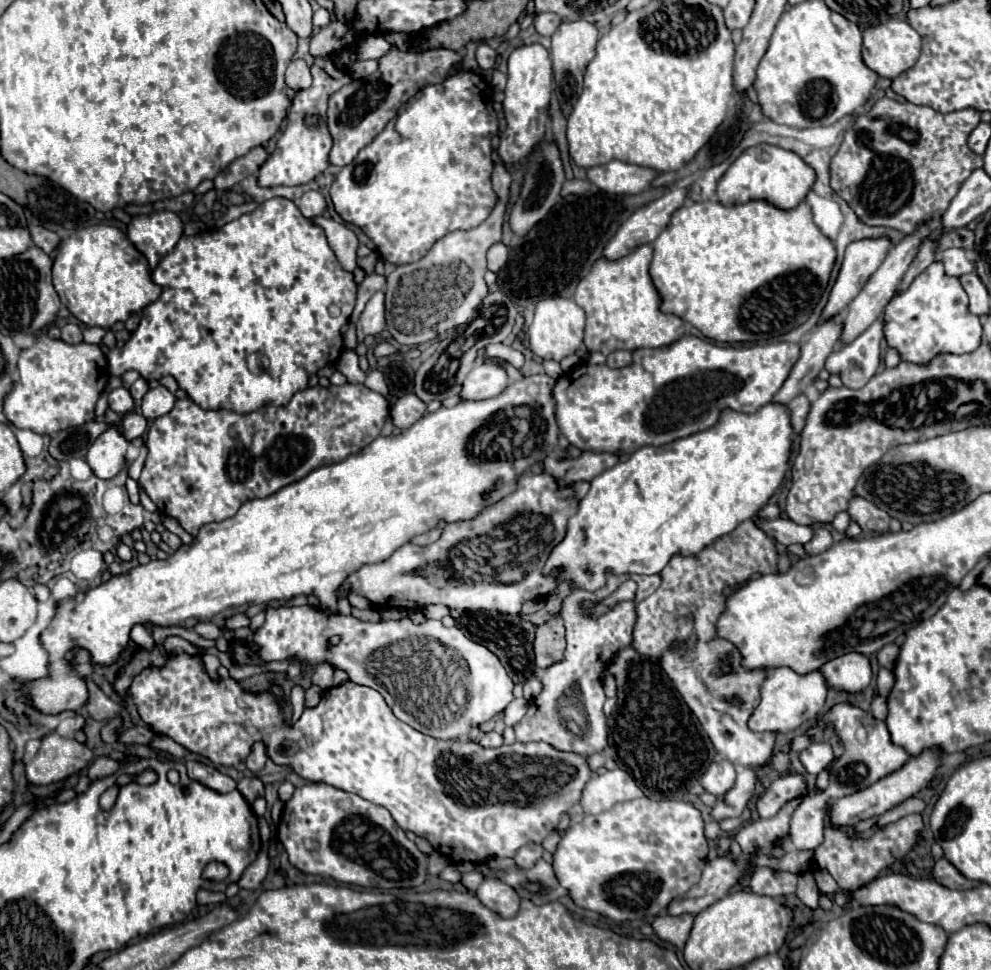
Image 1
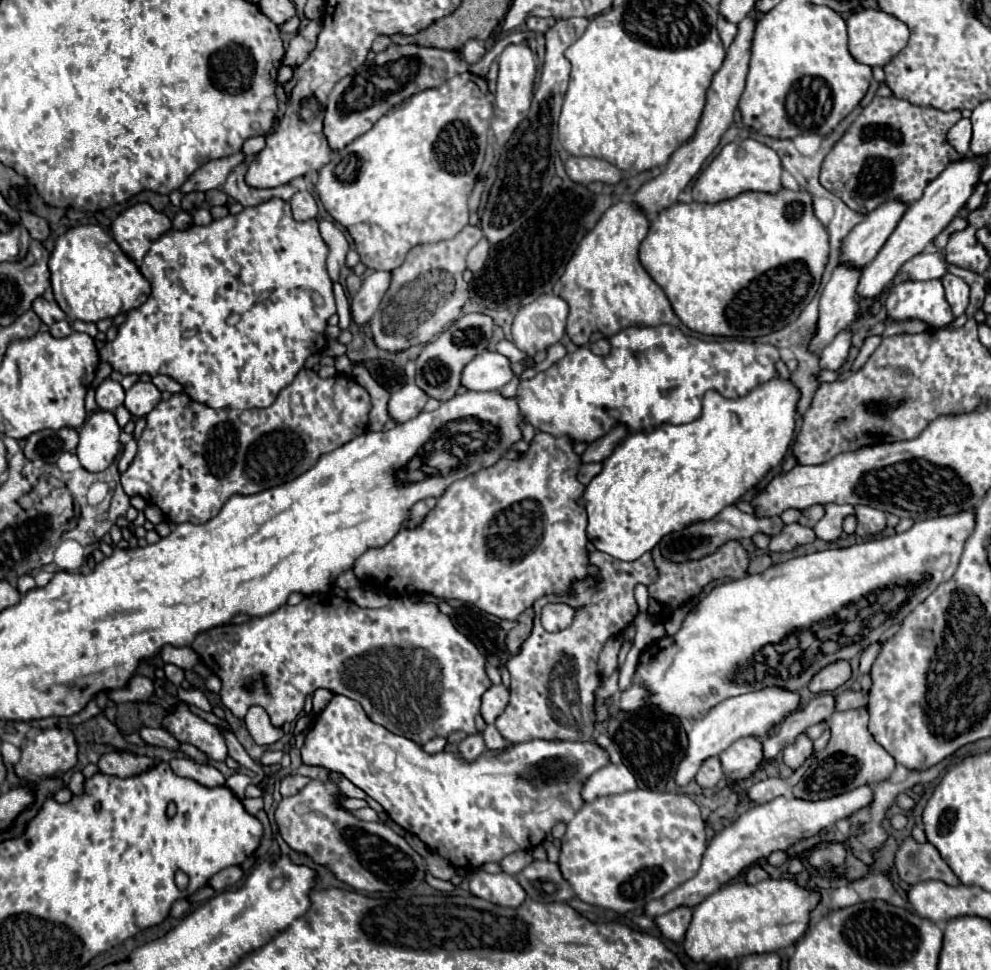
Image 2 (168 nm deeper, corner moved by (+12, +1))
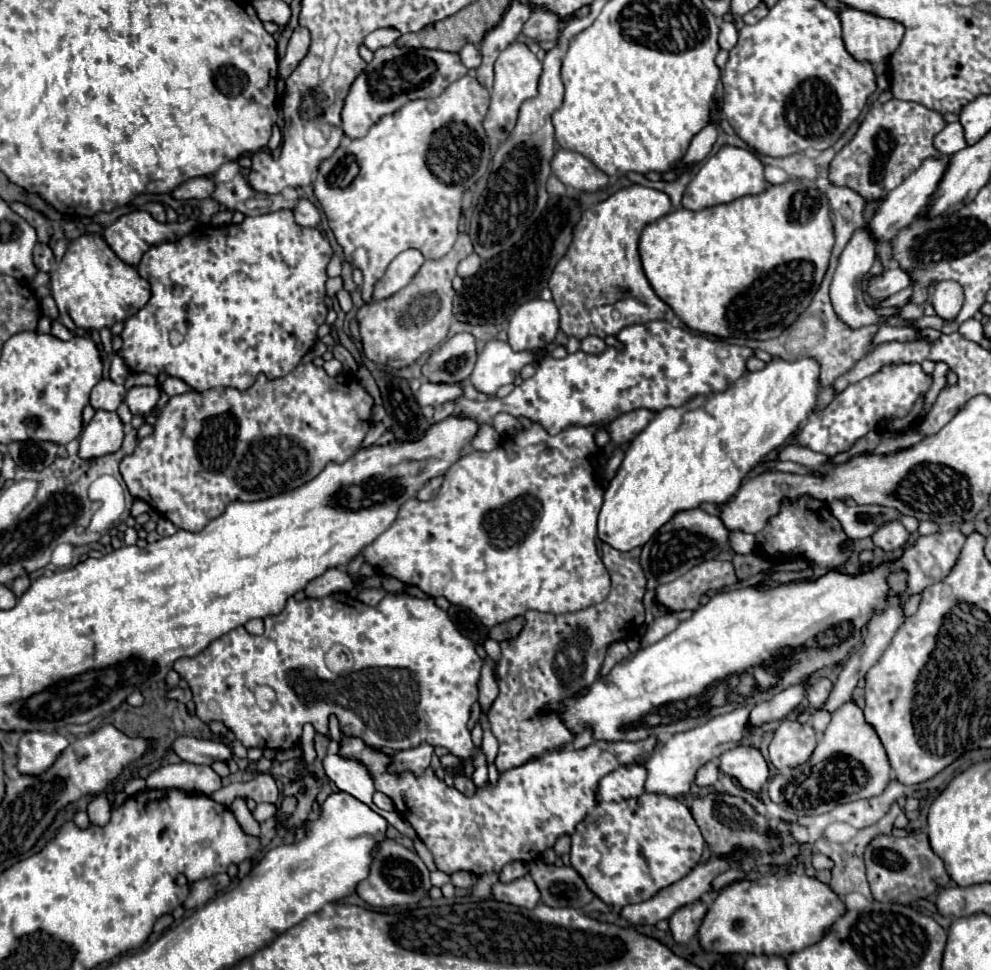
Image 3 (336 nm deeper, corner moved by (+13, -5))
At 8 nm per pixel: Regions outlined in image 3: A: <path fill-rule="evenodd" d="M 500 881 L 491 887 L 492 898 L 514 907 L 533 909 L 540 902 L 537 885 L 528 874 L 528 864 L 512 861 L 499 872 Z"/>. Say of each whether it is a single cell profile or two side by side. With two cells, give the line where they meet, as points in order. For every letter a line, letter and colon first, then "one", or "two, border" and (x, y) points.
A: two, border (527, 874), (508, 882), (500, 881)

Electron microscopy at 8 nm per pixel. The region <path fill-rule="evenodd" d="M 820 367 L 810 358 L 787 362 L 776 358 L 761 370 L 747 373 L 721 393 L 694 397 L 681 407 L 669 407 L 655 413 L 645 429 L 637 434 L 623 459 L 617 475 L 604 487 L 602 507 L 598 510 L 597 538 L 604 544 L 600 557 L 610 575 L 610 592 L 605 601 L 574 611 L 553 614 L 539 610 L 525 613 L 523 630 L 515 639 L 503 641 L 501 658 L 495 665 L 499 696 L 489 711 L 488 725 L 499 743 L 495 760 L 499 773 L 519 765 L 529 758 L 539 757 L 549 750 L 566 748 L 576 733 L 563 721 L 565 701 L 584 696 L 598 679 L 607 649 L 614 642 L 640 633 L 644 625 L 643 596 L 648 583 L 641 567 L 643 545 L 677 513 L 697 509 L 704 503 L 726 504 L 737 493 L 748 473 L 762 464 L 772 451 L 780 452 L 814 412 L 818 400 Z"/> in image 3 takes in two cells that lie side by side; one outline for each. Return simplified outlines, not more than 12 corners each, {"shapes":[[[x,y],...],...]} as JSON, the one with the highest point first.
{"shapes":[[[776,358],[655,413],[604,487],[597,538],[643,548],[726,504],[814,412]],[[603,544],[605,601],[500,643],[499,773],[576,733],[565,701],[644,625],[642,548]]]}

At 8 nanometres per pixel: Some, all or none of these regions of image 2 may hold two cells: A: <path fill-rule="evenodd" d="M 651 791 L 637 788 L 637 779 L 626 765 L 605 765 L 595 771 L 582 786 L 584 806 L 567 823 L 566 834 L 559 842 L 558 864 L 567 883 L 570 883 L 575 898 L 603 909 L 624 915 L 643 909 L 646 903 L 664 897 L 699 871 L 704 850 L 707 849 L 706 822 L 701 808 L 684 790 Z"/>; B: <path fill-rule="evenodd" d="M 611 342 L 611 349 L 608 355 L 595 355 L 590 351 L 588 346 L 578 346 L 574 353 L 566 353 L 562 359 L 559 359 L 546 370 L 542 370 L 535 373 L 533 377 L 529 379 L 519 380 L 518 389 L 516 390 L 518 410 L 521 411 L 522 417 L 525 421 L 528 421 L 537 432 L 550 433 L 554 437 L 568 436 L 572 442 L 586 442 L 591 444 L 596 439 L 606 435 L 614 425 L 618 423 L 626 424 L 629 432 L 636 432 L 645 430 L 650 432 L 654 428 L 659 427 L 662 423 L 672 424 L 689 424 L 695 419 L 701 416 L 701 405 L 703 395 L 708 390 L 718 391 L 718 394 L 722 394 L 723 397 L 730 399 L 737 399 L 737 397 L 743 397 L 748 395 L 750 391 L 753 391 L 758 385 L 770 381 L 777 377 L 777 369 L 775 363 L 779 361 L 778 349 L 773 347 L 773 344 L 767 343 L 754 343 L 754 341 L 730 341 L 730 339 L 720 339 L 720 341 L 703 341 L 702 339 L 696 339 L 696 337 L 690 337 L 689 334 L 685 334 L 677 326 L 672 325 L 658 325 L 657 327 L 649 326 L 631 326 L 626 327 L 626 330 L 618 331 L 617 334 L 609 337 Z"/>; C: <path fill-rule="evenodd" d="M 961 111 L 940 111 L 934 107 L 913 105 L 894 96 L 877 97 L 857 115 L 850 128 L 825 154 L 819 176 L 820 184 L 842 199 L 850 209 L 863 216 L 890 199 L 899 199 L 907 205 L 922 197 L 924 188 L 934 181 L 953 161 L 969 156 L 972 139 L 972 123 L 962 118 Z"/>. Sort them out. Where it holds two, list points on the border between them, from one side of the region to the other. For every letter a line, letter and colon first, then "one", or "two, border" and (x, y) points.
A: two, border (636, 789), (603, 795), (596, 797), (592, 801), (584, 802)
B: one
C: two, border (961, 118), (947, 131), (946, 138), (962, 156)

